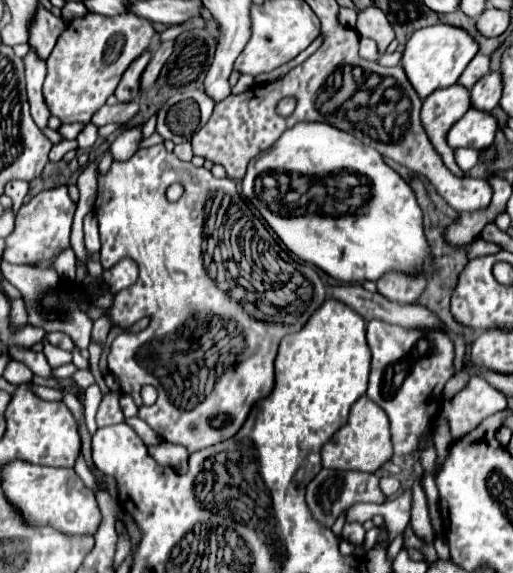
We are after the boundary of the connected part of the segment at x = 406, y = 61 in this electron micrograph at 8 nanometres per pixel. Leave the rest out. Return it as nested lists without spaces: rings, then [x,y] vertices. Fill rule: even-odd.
[[[434,24],[414,32],[414,36],[408,40],[404,48],[402,66],[414,90],[424,100],[434,90],[456,84],[460,74],[476,54],[478,54],[478,42],[474,40],[474,36],[470,36],[470,32],[466,32],[464,28],[454,28],[450,24]]]

